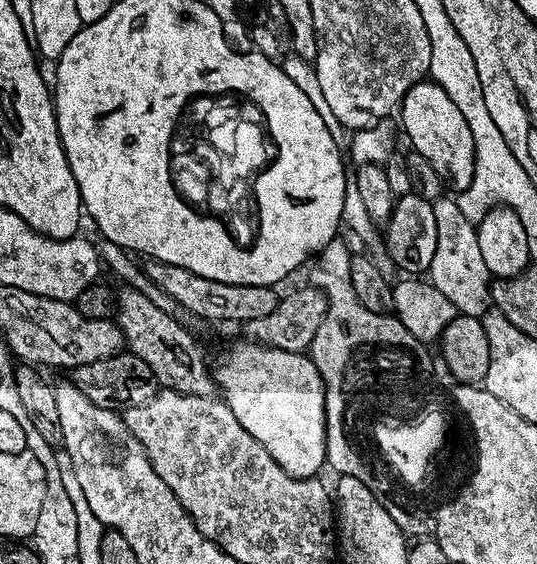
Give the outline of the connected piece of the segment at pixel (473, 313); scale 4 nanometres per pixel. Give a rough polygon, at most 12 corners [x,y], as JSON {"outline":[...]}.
{"outline":[[449,196],[433,199],[428,280],[481,319],[492,276],[478,231]]}

